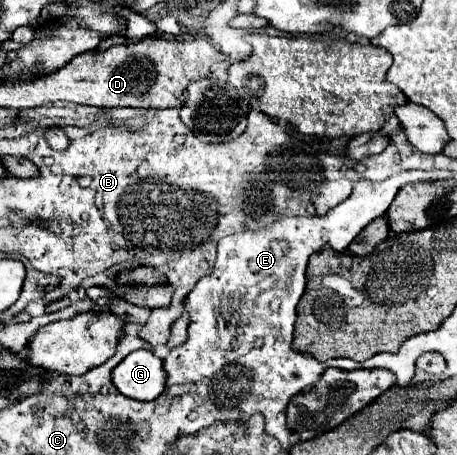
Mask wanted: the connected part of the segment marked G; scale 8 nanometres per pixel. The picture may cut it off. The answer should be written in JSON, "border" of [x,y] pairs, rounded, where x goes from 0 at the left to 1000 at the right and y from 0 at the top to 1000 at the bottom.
{"border":[[[293,771],[249,811],[245,842],[284,877],[337,881],[363,851],[359,798],[333,771]]]}

